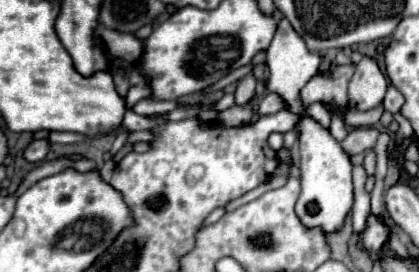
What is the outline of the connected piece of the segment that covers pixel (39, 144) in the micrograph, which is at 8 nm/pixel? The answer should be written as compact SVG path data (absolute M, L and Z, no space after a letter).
M34 140L26 150L24 150L24 158L28 162L42 162L46 158L50 150L50 140Z

